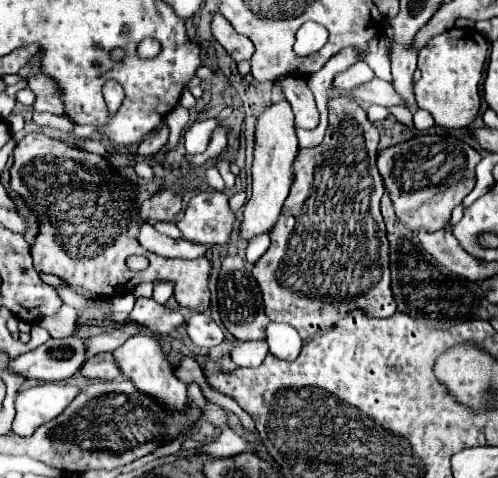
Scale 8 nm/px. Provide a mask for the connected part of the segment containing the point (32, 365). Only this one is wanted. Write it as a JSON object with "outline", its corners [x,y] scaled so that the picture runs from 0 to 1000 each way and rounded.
{"outline":[[[141,701],[129,709],[100,709],[84,726],[40,743],[36,751],[20,755],[20,772],[52,793],[84,793],[84,797],[129,797],[153,785],[173,755],[173,709],[157,701]]]}

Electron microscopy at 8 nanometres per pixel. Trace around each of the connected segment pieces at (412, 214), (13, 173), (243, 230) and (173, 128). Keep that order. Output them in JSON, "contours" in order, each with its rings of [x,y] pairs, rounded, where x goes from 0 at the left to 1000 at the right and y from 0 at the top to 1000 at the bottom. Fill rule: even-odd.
{"contours":[[[[867,278],[867,282],[835,282],[819,295],[807,295],[807,299],[767,312],[759,320],[759,358],[767,366],[771,391],[779,400],[779,412],[791,429],[799,458],[831,487],[839,487],[843,479],[871,487],[900,467],[908,437],[916,429],[924,429],[924,421],[952,395],[952,383],[956,383],[952,349],[960,345],[964,333],[968,333],[968,324],[940,299],[932,299],[916,287],[904,287],[904,282],[871,282]]],[[[56,278],[36,308],[28,312],[28,345],[20,354],[20,391],[40,404],[52,425],[76,446],[80,458],[80,492],[72,496],[72,508],[64,513],[64,538],[68,559],[88,571],[116,575],[133,592],[149,600],[169,600],[185,609],[197,621],[229,621],[265,613],[273,596],[289,588],[345,588],[353,592],[353,630],[390,651],[414,651],[422,638],[422,609],[418,609],[418,571],[422,550],[414,538],[402,538],[394,546],[373,542],[333,542],[321,533],[309,533],[281,517],[273,504],[273,487],[285,462],[305,458],[313,462],[349,462],[353,450],[365,437],[365,416],[353,412],[345,400],[329,400],[321,408],[293,408],[273,400],[261,387],[245,387],[245,370],[213,341],[209,328],[177,320],[169,312],[145,312],[124,295],[108,295],[92,287],[88,278]],[[261,533],[289,533],[301,542],[301,559],[289,567],[261,567],[253,559],[253,542]]],[[[576,211],[538,224],[514,262],[514,316],[506,345],[506,412],[490,429],[490,454],[482,467],[482,496],[502,504],[526,487],[538,487],[566,441],[566,425],[586,387],[586,341],[598,320],[598,291],[590,282],[590,241]]],[[[355,220],[335,243],[333,257],[341,270],[335,295],[339,314],[355,308],[363,274],[380,251],[380,230],[363,220]]]]}

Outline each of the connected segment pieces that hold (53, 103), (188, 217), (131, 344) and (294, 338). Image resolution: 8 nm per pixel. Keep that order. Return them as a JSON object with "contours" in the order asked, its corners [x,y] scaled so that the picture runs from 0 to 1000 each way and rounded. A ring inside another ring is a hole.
{"contours":[[[[68,157],[56,165],[56,182],[72,195],[72,215],[64,220],[68,232],[84,236],[84,232],[96,232],[96,236],[108,236],[108,241],[120,241],[129,232],[129,220],[116,203],[116,190],[108,186],[108,169],[104,165],[92,165],[92,157]]],[[[410,400],[378,421],[369,454],[353,467],[365,496],[406,513],[454,513],[470,479],[470,446],[442,400]]],[[[285,697],[281,701],[269,701],[249,722],[241,722],[225,743],[237,755],[245,780],[261,797],[269,797],[269,805],[285,822],[309,831],[313,839],[321,839],[325,847],[333,847],[345,860],[369,860],[369,851],[378,843],[378,835],[373,835],[373,801],[361,797],[349,785],[349,772],[353,768],[337,755],[337,747],[325,734],[325,722],[317,718],[317,709],[309,701],[293,701],[293,697],[289,701]]],[[[542,676],[534,684],[534,713],[542,738],[570,755],[590,755],[602,743],[606,709],[598,692],[574,676]]]]}

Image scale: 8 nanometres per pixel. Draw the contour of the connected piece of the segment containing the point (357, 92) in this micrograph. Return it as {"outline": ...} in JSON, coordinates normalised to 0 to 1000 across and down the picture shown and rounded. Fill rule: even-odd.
{"outline":[[[751,161],[743,174],[731,174],[727,182],[715,182],[707,190],[707,203],[719,207],[731,220],[767,220],[767,224],[787,224],[787,220],[807,220],[803,199],[795,199],[791,182],[779,169],[767,169]]]}

